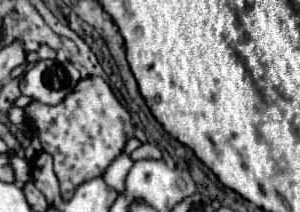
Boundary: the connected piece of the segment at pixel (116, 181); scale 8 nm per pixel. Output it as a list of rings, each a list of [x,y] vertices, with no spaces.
[[[122,152],[122,154],[118,156],[118,160],[114,160],[114,164],[110,164],[110,168],[106,168],[106,172],[104,172],[106,184],[108,184],[110,188],[122,192],[122,188],[126,186],[126,176],[128,176],[132,164],[134,164],[134,162],[130,160],[130,156]]]

